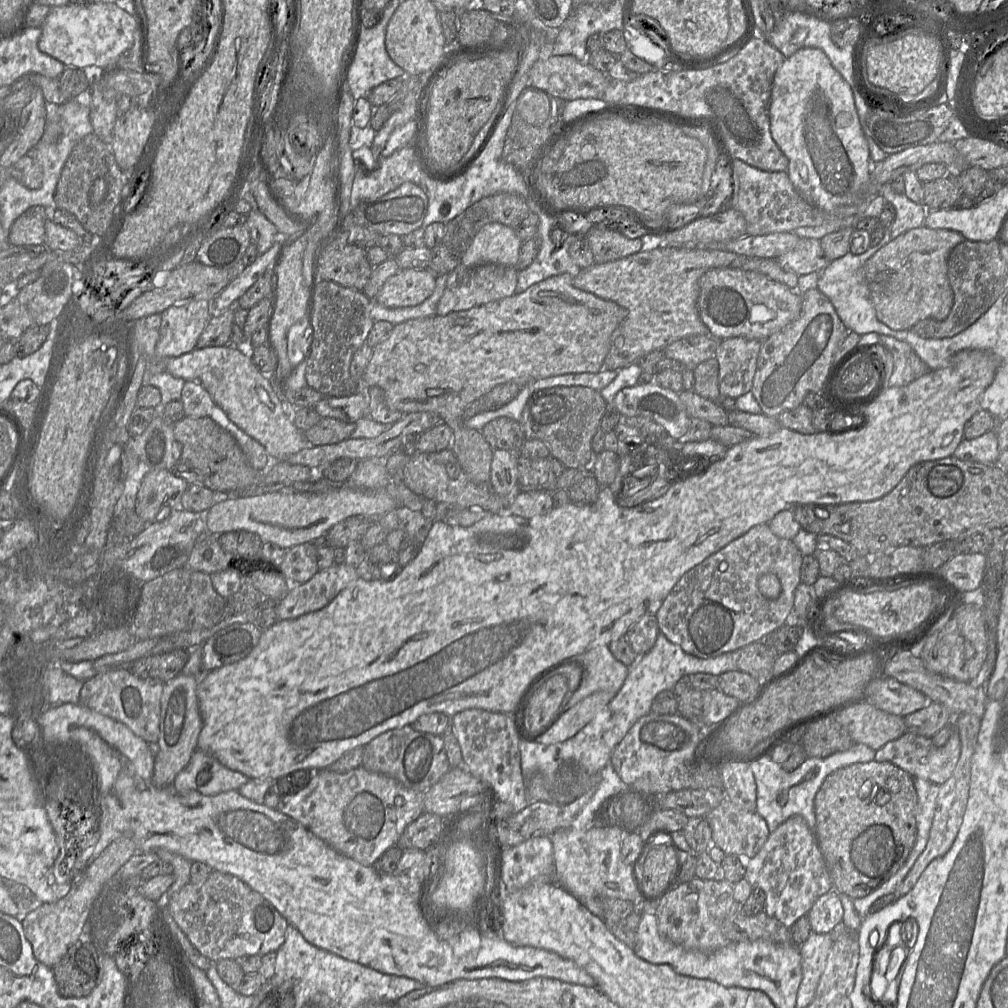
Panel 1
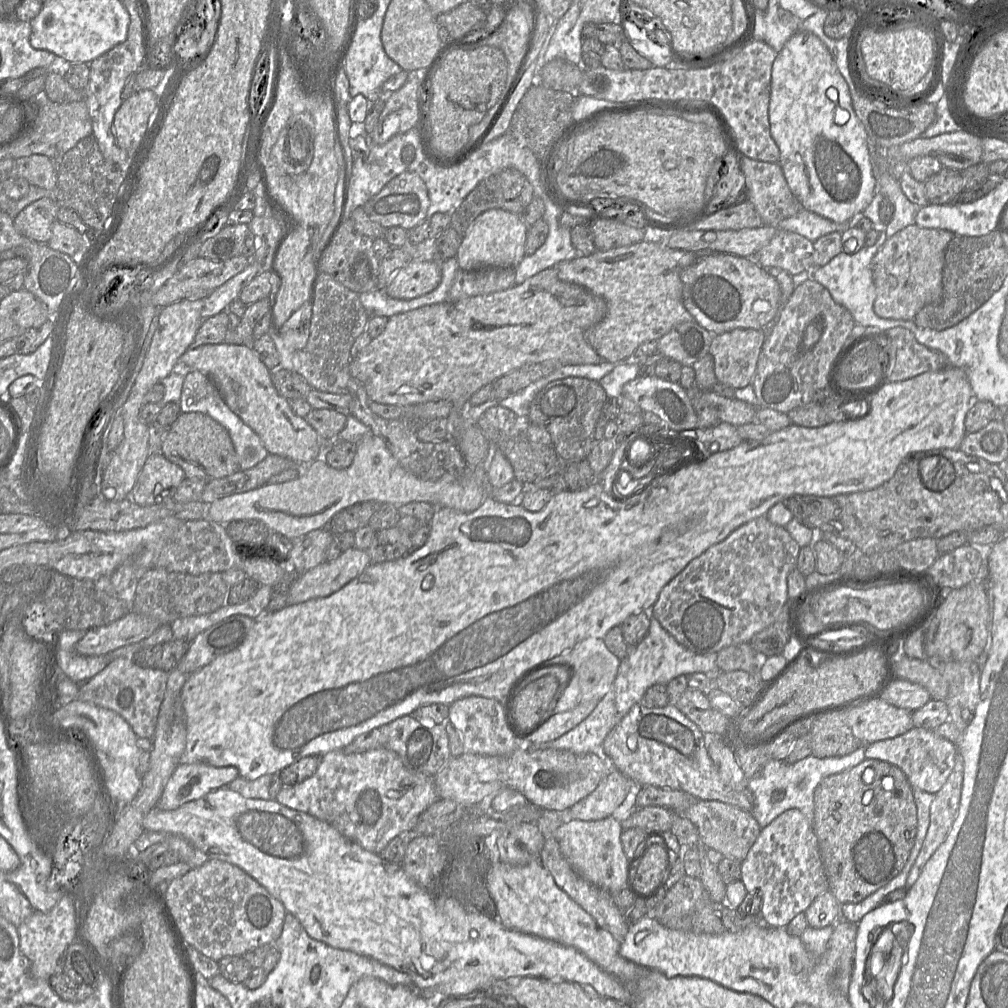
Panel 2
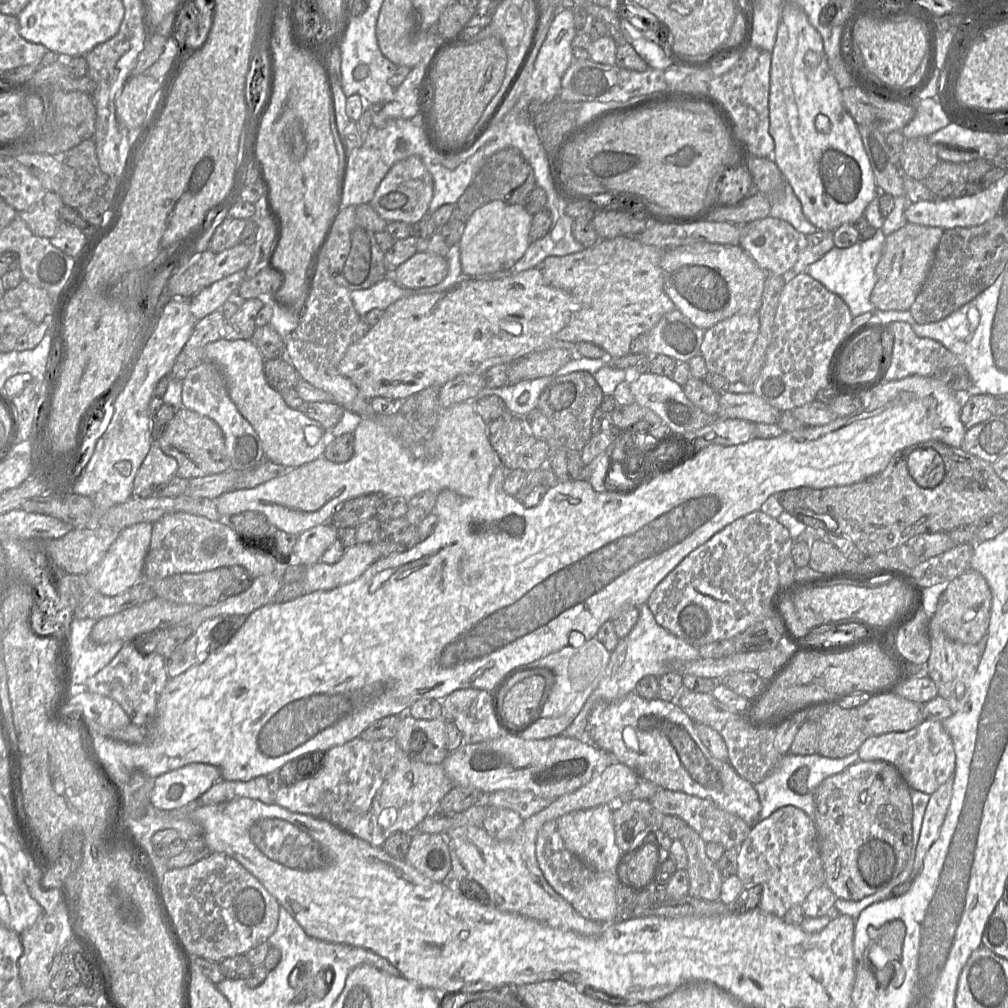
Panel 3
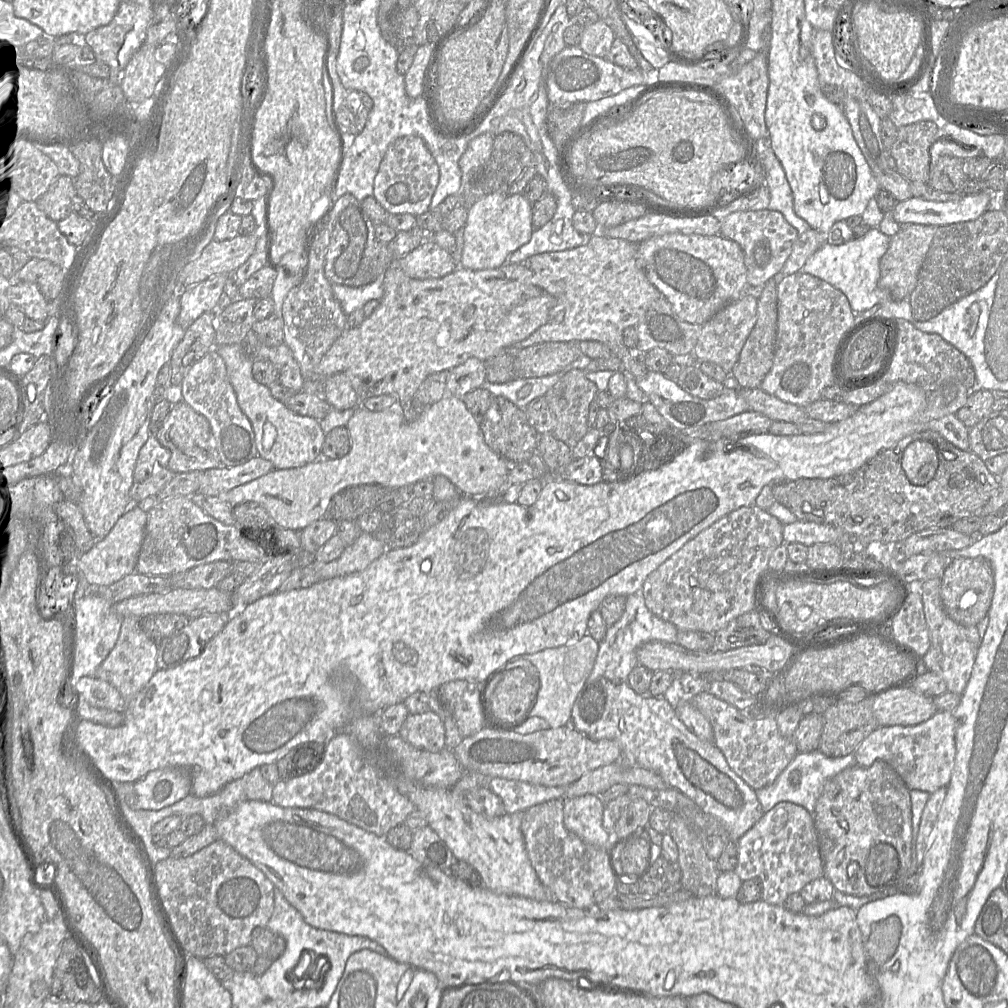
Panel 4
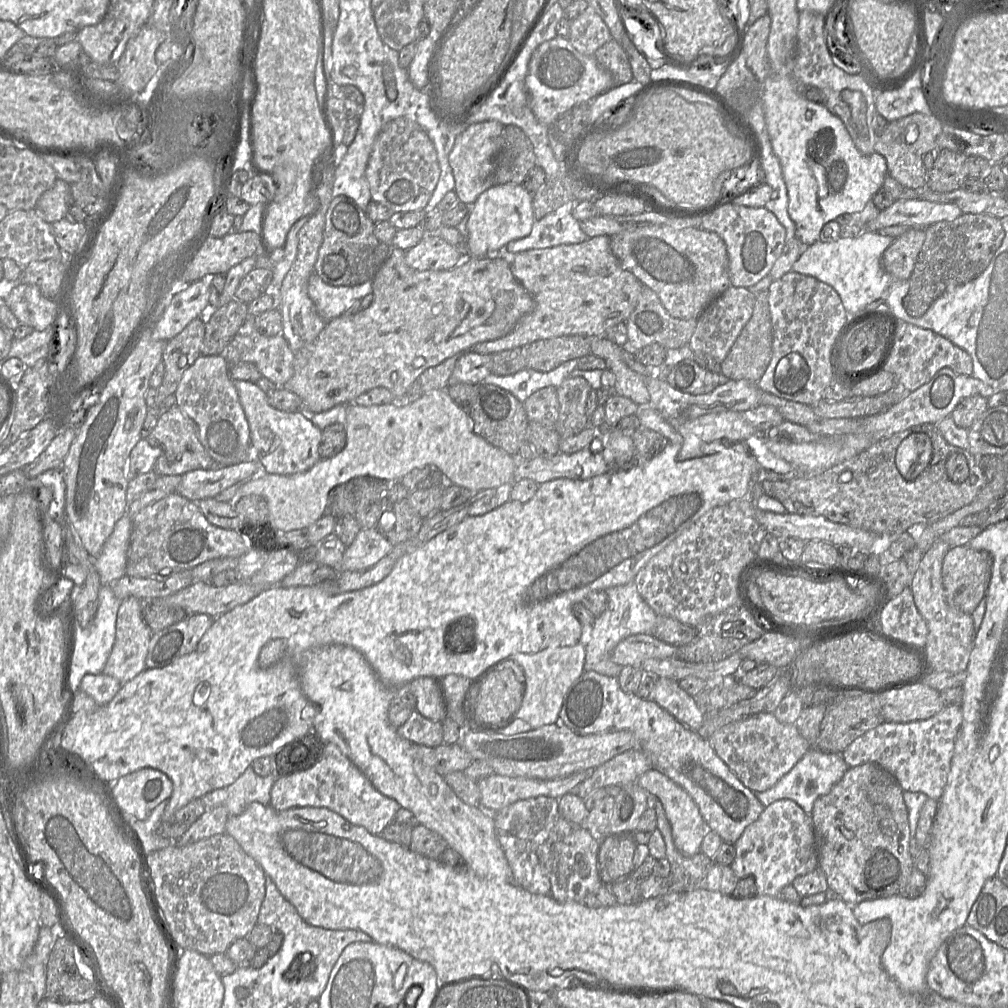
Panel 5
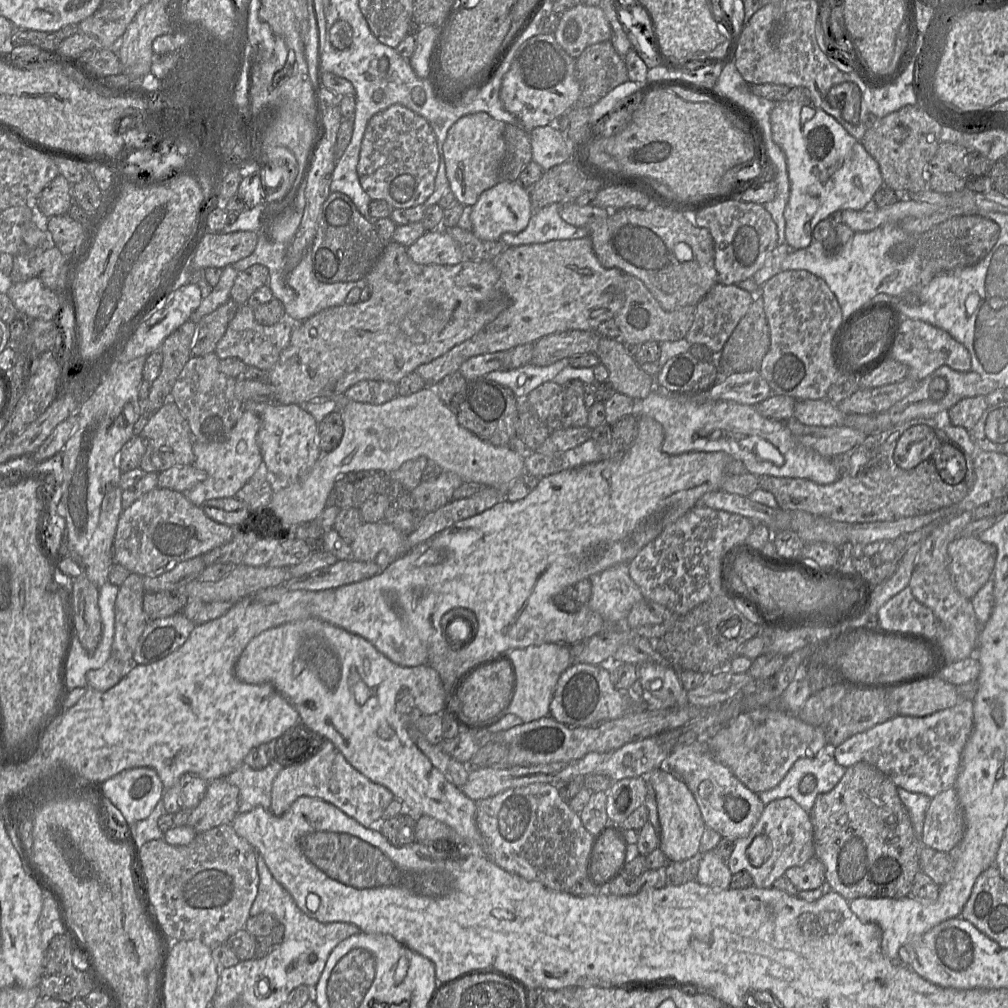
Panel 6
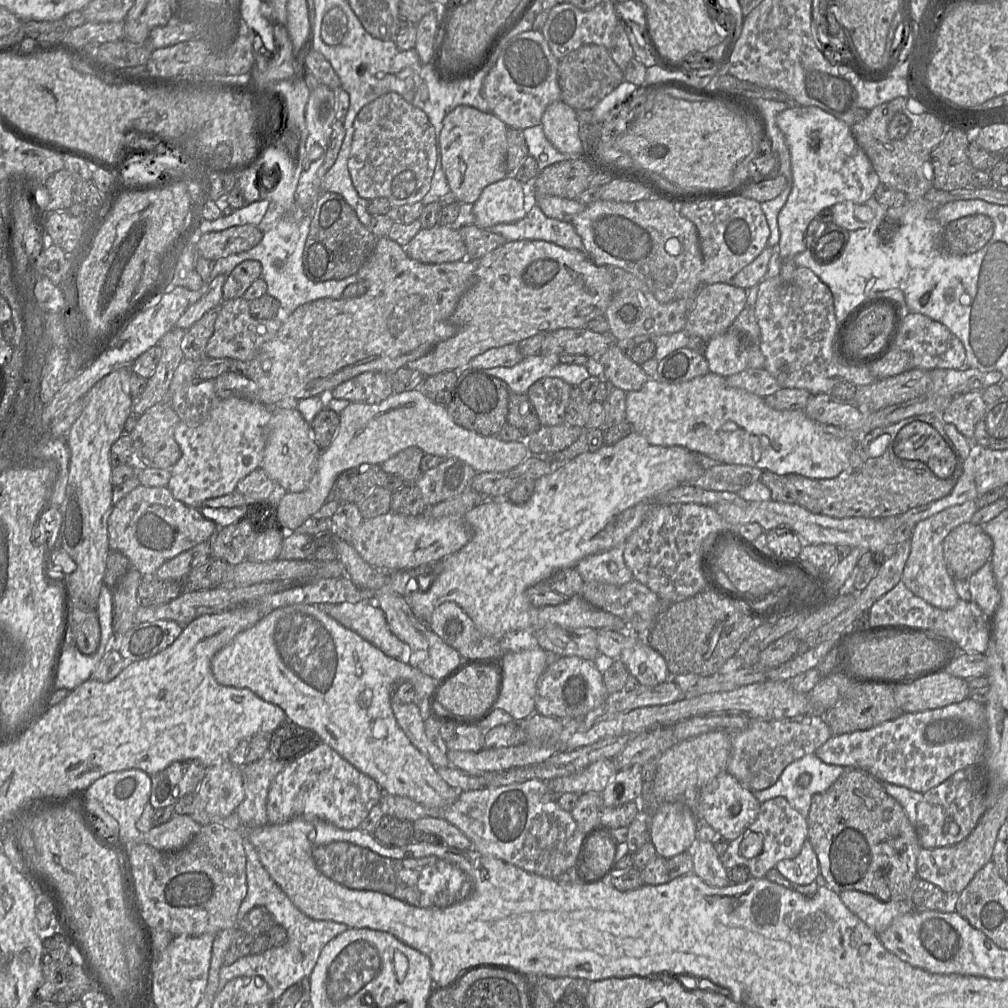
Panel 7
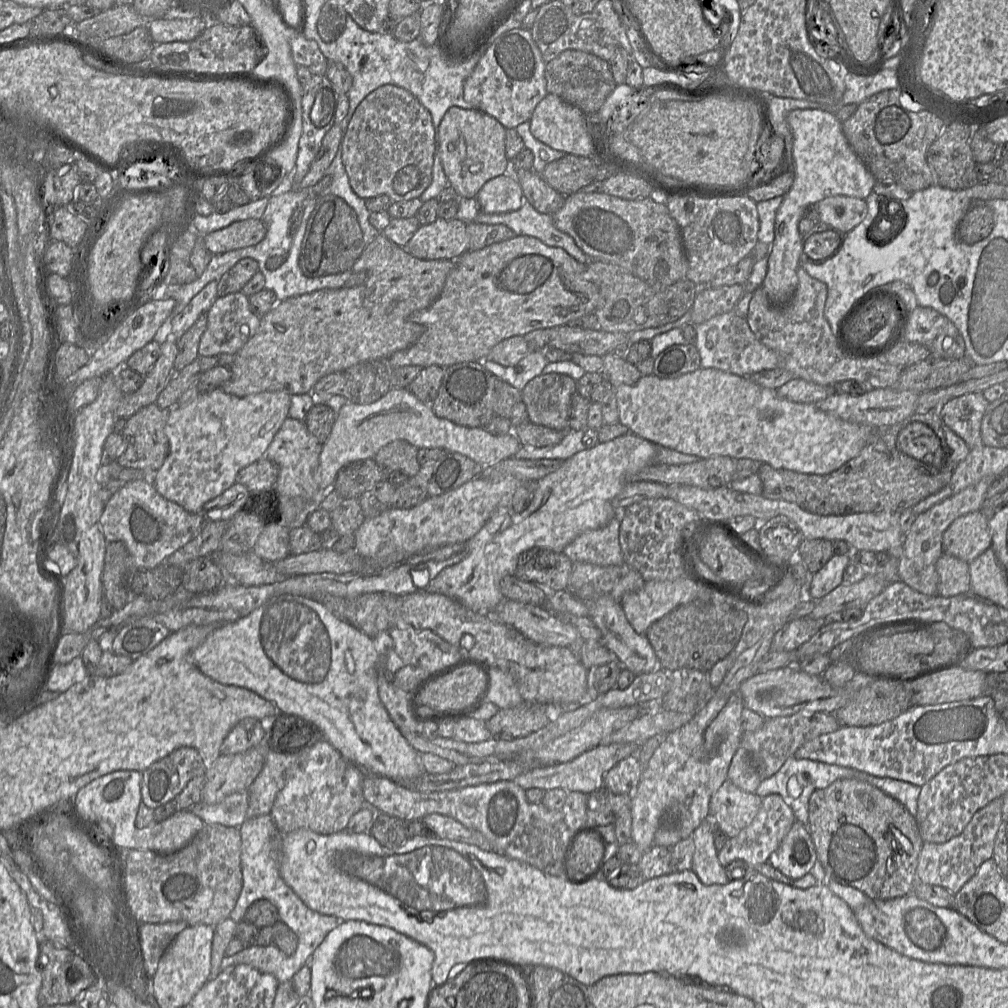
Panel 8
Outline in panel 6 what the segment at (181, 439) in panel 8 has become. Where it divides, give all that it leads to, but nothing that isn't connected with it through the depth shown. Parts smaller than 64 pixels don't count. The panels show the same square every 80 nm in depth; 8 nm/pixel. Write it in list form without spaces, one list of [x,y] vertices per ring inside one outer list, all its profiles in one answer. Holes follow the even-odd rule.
[[[244,410],[242,416],[224,442],[203,443],[194,437],[193,452],[194,466],[207,472],[208,477],[192,489],[185,491],[185,496],[195,505],[200,506],[204,501],[215,498],[234,497],[241,487],[261,467],[262,455],[258,445],[259,417]]]

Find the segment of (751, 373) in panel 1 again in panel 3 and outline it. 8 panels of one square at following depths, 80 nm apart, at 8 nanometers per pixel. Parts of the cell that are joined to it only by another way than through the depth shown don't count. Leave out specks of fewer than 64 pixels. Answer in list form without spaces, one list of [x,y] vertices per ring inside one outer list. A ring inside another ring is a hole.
[[[756,313],[733,315],[704,330],[700,355],[704,358],[708,371],[723,376],[730,383],[742,381],[753,344],[758,336],[759,327],[759,315]]]

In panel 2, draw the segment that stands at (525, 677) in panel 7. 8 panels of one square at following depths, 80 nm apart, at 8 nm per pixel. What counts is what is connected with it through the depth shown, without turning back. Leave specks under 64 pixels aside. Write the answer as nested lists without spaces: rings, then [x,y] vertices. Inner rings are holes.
[[[587,638],[575,644],[570,650],[543,662],[541,666],[554,664],[566,666],[570,672],[567,685],[552,711],[556,714],[571,710],[583,702],[600,700],[605,696],[615,680],[620,660],[607,648],[602,639]]]

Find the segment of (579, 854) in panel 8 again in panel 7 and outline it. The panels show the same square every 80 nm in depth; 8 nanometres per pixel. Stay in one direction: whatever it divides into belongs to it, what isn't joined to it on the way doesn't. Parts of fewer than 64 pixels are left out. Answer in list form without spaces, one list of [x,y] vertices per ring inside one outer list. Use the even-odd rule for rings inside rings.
[[[607,829],[587,834],[576,868],[581,878],[586,882],[609,878],[616,850],[617,842]]]

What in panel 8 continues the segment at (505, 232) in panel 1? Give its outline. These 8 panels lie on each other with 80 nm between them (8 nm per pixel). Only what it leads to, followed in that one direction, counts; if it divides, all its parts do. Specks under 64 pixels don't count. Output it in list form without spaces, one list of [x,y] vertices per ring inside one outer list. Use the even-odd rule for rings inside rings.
[[[511,171],[487,181],[476,199],[480,211],[487,214],[515,211],[525,202],[521,186]]]

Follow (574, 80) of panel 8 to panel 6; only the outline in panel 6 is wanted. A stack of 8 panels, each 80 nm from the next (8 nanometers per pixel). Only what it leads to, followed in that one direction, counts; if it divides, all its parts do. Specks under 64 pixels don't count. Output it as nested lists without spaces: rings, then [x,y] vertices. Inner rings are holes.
[[[610,40],[588,46],[575,60],[580,96],[574,107],[592,107],[612,89],[629,80],[625,60],[616,52]]]

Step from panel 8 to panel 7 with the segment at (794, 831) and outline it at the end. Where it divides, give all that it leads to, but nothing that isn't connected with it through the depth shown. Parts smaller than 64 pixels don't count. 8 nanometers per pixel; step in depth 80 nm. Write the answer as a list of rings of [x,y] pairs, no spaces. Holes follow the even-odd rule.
[[[808,840],[804,842],[800,853],[795,858],[781,860],[775,868],[786,879],[797,885],[815,882],[820,874],[817,855]]]

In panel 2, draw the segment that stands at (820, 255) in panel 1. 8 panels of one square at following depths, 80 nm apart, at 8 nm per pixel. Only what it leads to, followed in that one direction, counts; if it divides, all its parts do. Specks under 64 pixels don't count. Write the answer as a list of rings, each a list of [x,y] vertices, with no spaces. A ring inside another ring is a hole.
[[[778,230],[753,259],[762,267],[778,267],[790,275],[799,274],[814,266],[813,242],[800,234]]]

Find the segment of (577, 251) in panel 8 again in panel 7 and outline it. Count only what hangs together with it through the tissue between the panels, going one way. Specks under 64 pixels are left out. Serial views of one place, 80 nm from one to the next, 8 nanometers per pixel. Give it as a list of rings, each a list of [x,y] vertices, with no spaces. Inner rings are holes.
[[[533,202],[522,219],[512,223],[499,223],[489,229],[505,237],[507,241],[543,240],[564,248],[584,251],[581,237],[571,222],[546,216]]]

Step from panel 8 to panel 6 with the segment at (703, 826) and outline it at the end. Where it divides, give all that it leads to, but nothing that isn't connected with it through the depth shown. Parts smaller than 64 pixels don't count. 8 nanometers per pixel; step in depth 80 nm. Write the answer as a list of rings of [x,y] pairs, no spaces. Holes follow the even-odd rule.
[[[714,850],[702,854],[696,877],[699,883],[714,889],[726,890],[730,888],[732,875],[726,861]]]

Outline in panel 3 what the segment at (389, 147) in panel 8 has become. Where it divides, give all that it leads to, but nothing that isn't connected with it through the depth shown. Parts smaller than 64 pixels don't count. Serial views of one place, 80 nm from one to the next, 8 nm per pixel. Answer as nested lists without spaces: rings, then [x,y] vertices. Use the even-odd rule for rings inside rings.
[[[411,155],[396,162],[377,187],[370,204],[386,221],[415,224],[427,213],[433,198],[434,182],[420,157]]]

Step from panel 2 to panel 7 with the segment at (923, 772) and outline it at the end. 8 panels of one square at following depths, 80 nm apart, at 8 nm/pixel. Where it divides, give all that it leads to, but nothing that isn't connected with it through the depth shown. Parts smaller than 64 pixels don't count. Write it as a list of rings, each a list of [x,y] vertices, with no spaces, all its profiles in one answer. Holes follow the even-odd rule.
[[[968,697],[938,709],[902,713],[896,719],[864,731],[832,735],[814,753],[826,764],[860,769],[882,783],[924,794],[960,770],[982,767],[986,738],[982,699]]]

